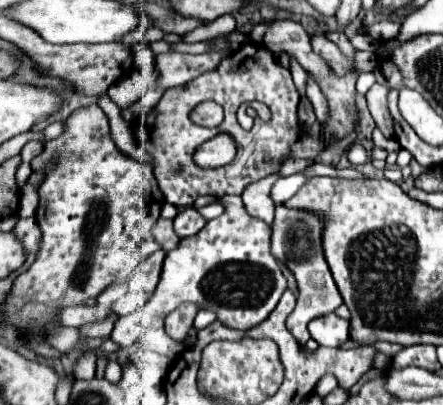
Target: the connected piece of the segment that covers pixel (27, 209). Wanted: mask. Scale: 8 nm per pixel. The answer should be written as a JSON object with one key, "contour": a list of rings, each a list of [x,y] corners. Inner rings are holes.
{"contour":[[[33,172],[27,180],[27,184],[21,188],[21,208],[19,208],[19,216],[33,216],[35,210],[37,210],[37,202],[39,202],[39,196],[37,196],[37,188],[39,188],[39,182],[43,180],[43,174],[39,172]]]}

